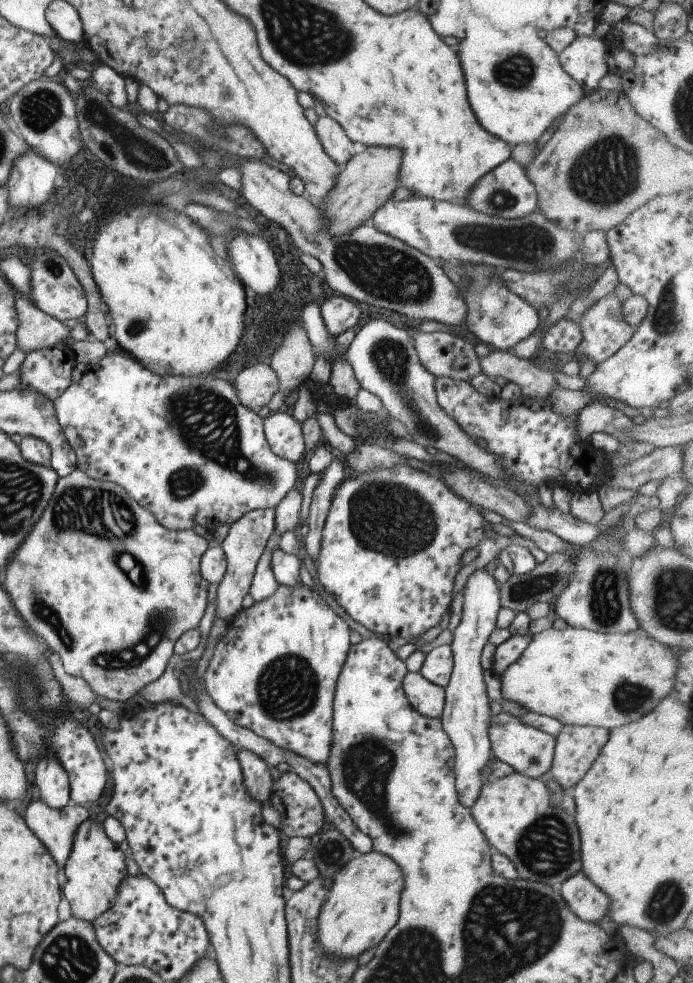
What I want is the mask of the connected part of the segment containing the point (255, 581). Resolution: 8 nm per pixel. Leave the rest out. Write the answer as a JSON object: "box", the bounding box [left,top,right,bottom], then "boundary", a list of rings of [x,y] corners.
{"box":[248,531,279,601],"boundary":[[[272,531],[263,548],[263,552],[255,564],[255,570],[249,585],[248,593],[253,601],[261,601],[273,594],[277,589],[277,582],[270,569],[270,552],[278,548],[279,534]]]}

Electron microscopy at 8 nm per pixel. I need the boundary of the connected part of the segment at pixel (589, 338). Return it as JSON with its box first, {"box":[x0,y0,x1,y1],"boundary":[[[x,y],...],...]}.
{"box":[575,293,634,365],"boundary":[[[614,293],[601,297],[584,310],[577,324],[581,342],[575,352],[595,365],[615,354],[634,332],[623,320],[621,302]]]}

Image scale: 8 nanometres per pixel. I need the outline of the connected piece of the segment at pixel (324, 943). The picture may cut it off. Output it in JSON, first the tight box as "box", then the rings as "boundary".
{"box":[317,850,403,960],"boundary":[[[371,850],[365,854],[355,853],[331,877],[331,888],[317,916],[317,944],[331,960],[351,960],[361,952],[374,948],[397,922],[399,899],[403,890],[403,874],[399,866]]]}

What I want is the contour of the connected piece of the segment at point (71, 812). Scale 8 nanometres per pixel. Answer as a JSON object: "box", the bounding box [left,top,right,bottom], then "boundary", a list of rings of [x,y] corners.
{"box":[23,798,88,873],"boundary":[[[38,798],[26,806],[23,818],[27,828],[42,842],[46,852],[51,854],[61,873],[71,850],[73,834],[88,816],[86,806],[68,802],[57,810],[49,808]]]}

